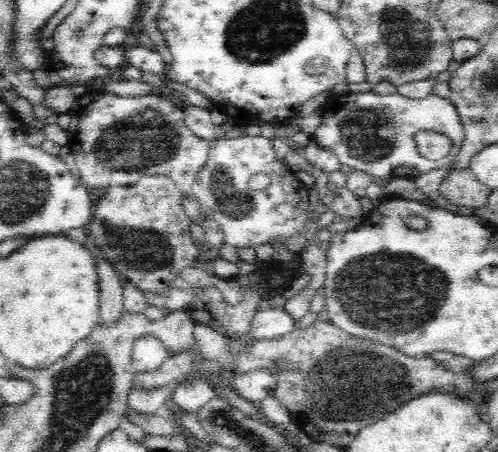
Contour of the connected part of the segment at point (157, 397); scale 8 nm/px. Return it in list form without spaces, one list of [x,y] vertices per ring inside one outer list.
[[[170,383],[164,388],[152,390],[132,389],[127,398],[126,410],[136,411],[142,415],[161,412],[166,400],[173,396],[176,385],[176,383]]]

